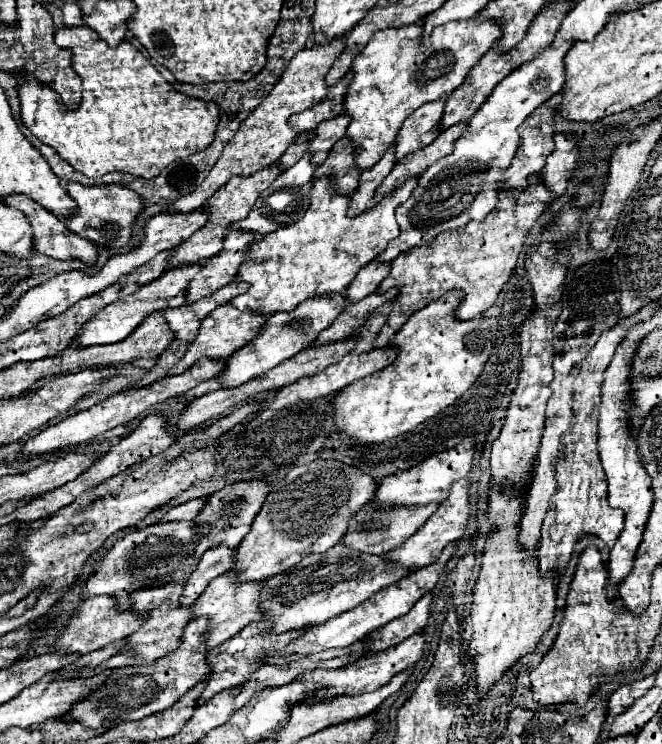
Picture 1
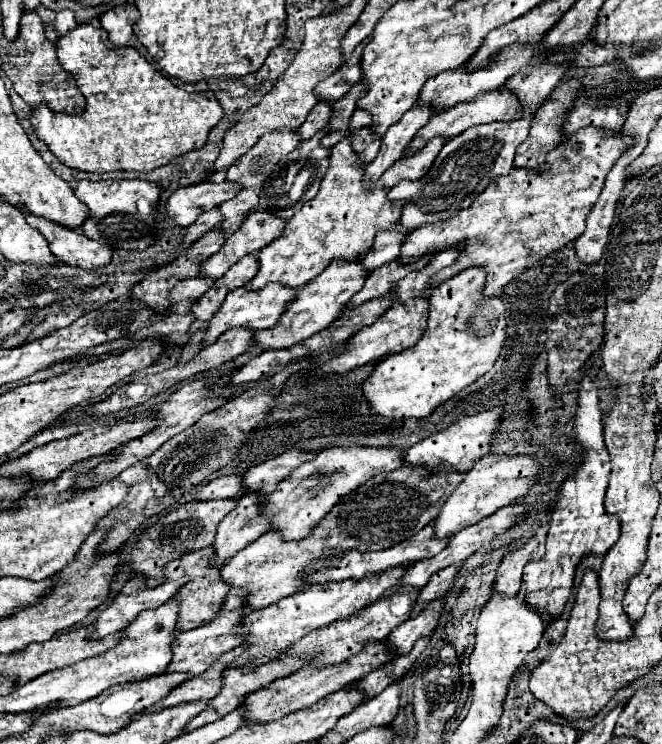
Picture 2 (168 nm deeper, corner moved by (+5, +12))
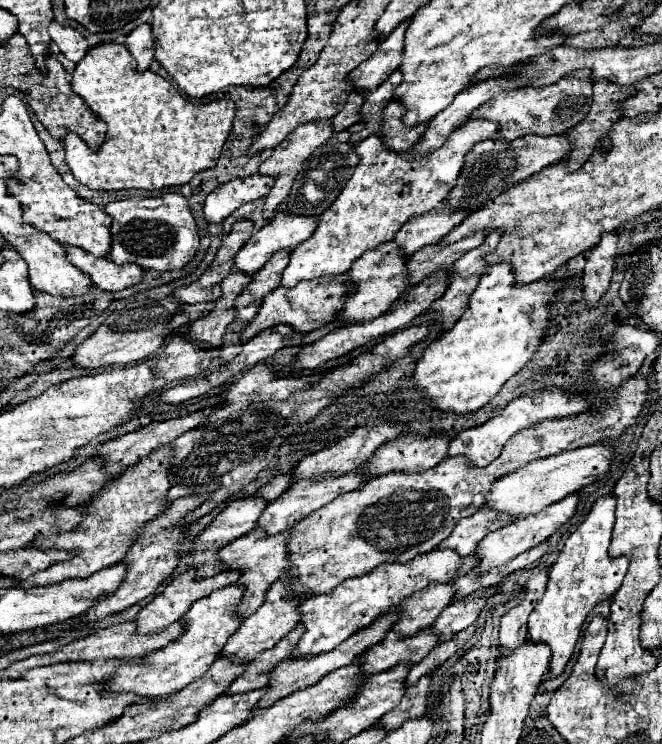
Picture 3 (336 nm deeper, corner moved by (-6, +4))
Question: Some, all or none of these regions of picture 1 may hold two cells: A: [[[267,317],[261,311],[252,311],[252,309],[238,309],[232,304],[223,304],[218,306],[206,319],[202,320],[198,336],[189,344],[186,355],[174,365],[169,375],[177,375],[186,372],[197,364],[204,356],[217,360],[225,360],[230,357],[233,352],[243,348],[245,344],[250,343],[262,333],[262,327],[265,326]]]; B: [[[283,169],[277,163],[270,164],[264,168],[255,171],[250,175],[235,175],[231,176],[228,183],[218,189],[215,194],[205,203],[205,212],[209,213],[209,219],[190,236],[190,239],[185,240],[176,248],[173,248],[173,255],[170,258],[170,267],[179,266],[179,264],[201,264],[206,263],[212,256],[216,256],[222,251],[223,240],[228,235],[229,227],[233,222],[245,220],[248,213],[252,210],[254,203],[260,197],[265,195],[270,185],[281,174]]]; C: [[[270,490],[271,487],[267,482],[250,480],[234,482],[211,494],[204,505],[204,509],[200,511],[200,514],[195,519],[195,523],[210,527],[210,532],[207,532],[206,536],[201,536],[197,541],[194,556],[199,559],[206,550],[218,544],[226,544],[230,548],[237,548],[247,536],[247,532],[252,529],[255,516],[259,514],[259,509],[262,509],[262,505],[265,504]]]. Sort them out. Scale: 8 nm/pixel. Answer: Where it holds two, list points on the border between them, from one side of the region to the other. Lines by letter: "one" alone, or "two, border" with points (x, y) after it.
A: one
B: one
C: one

